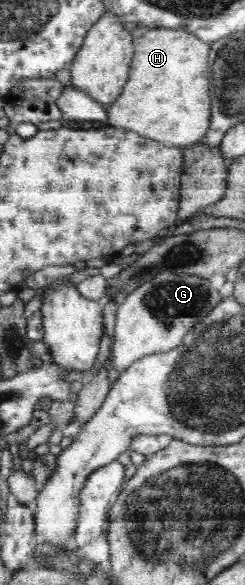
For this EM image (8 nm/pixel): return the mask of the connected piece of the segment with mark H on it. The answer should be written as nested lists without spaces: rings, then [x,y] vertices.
[[[149,29],[142,36],[134,38],[134,57],[130,77],[118,96],[115,104],[106,108],[107,123],[115,129],[127,128],[140,136],[179,148],[197,144],[210,129],[211,110],[209,110],[210,79],[207,78],[209,44],[195,38],[183,29]]]

